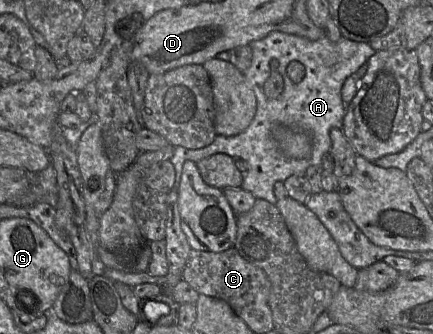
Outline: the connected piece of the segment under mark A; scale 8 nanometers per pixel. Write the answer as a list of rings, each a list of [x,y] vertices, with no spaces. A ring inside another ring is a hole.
[[[273,31],[265,38],[252,41],[248,45],[252,48],[253,58],[250,67],[243,73],[256,97],[256,113],[252,122],[237,135],[217,135],[210,145],[203,148],[187,149],[175,146],[174,154],[169,161],[174,165],[175,182],[179,190],[183,164],[187,160],[197,163],[216,153],[243,159],[248,163],[249,168],[241,187],[251,192],[256,198],[275,205],[277,202],[273,188],[275,182],[284,182],[291,175],[305,176],[308,167],[322,166],[323,155],[329,153],[331,149],[330,130],[343,127],[347,106],[342,100],[341,93],[344,81],[356,73],[376,52],[368,43],[351,41],[343,36],[337,42],[331,42],[326,37],[312,41],[281,31]],[[272,59],[278,61],[277,71],[284,81],[284,90],[275,99],[269,99],[263,90],[264,83],[271,74],[270,61]],[[292,61],[300,62],[305,68],[304,78],[299,83],[294,83],[286,72],[287,66]],[[278,125],[305,132],[311,137],[312,151],[309,158],[288,158],[281,152],[273,137],[273,130]]]

